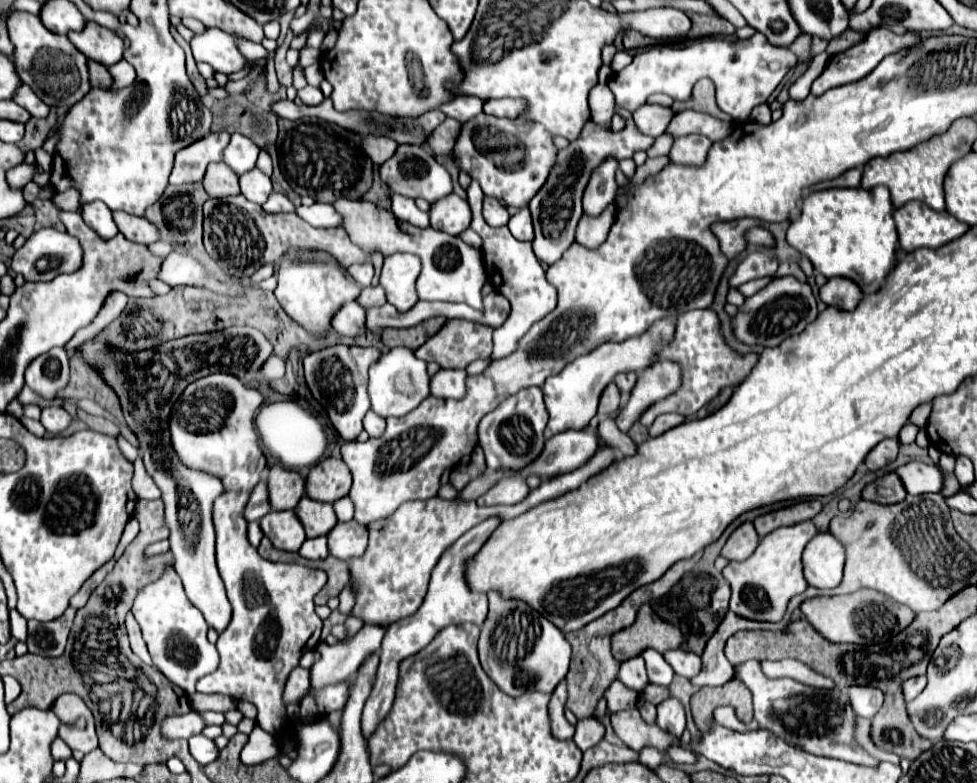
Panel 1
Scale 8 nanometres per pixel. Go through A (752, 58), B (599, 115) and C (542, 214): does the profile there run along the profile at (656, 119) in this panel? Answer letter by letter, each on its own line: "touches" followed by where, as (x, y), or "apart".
A: touches (638, 108)
B: apart
C: touches (637, 127)

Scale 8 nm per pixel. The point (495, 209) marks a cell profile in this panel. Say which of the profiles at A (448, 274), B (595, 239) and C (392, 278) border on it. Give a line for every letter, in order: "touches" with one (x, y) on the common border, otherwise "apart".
A: apart
B: apart
C: apart

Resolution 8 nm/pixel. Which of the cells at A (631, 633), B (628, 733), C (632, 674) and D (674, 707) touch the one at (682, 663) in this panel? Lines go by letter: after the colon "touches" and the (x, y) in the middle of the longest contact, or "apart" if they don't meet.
A: touches (672, 648)
B: apart
C: apart
D: apart

